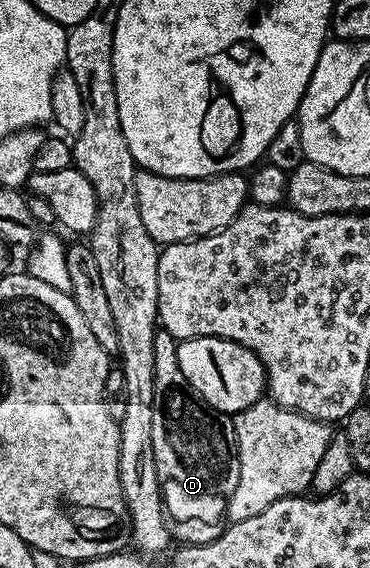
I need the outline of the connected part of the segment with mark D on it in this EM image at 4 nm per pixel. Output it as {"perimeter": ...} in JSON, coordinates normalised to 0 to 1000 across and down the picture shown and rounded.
{"perimeter":[[[427,583],[419,595],[419,736],[408,776],[419,783],[419,827],[430,835],[435,877],[446,882],[454,914],[470,924],[489,923],[473,930],[476,949],[481,944],[503,960],[565,958],[597,944],[619,879],[624,870],[635,870],[635,856],[646,856],[641,766],[630,732],[616,725],[581,722],[581,715],[546,704],[527,680],[516,680],[516,673],[495,665],[484,651],[478,607],[481,600],[462,588]]]}

